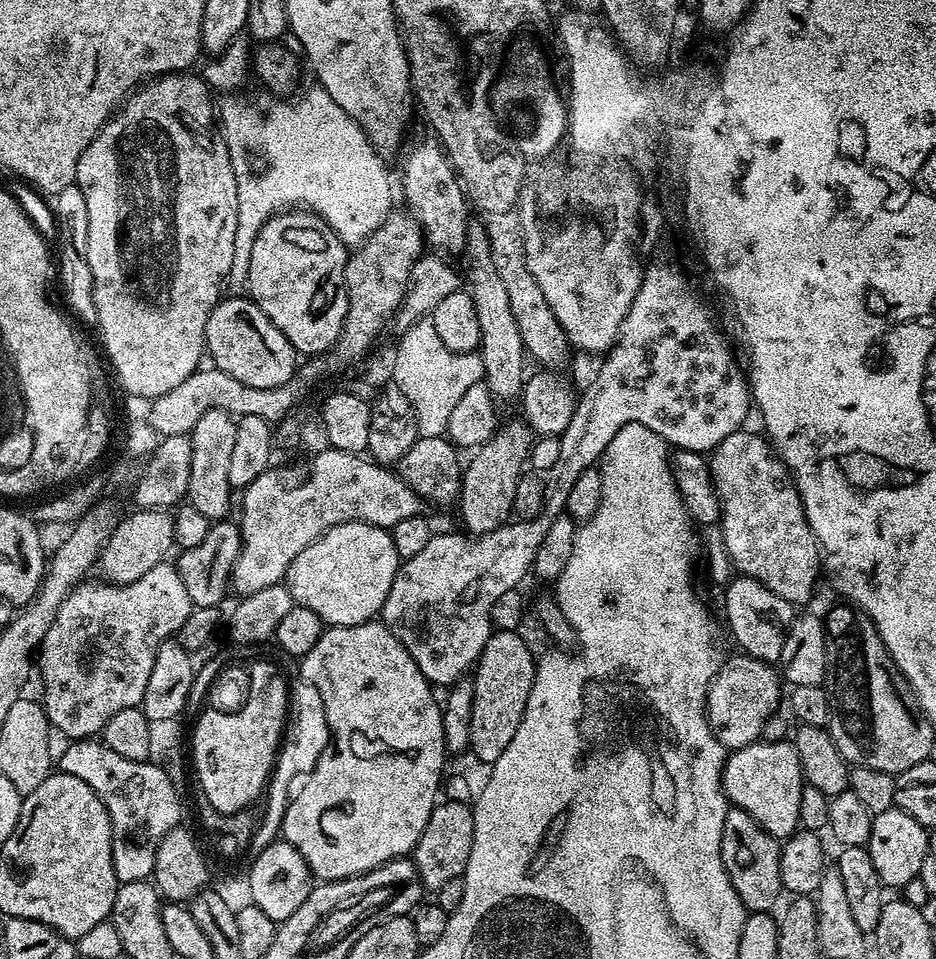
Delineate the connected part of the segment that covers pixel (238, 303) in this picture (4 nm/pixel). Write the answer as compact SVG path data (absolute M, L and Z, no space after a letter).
M232 294L229 300L228 297L221 299L214 306L206 322L204 346L207 355L212 355L211 363L215 367L230 374L230 378L238 378L238 382L246 382L246 386L282 386L298 371L298 353L292 343L274 322L270 322L270 318L266 318L266 314L262 314L255 302L240 294Z

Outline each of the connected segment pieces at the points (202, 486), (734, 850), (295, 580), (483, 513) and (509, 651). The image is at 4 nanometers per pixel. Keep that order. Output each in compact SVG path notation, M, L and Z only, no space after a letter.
M217 408L206 410L202 418L192 427L190 433L192 437L192 453L190 454L190 482L188 483L187 503L194 506L201 514L206 514L209 522L219 522L229 515L228 507L232 504L234 489L230 484L230 456L234 449L234 438L237 421L228 412L223 412Z
M735 806L729 807L726 822L722 822L722 866L748 912L772 912L775 904L781 903L780 896L784 892L782 886L782 870L780 869L781 841L772 836L746 810Z
M346 522L326 530L290 562L286 583L293 601L314 610L325 625L366 624L381 615L401 563L389 529Z
M516 418L509 424L501 423L486 443L471 453L472 461L467 461L460 477L460 520L465 533L481 536L490 530L498 530L509 523L513 515L514 490L525 475L526 465L534 443L534 433L523 419Z
M493 631L474 665L474 675L471 677L473 714L470 715L468 747L471 754L476 755L485 766L495 764L498 758L502 758L502 750L510 746L510 738L514 738L519 723L522 722L527 698L530 697L537 661L520 635L519 631Z

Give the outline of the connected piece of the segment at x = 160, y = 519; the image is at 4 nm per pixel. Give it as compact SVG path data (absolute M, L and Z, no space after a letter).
M140 508L121 519L120 525L110 534L106 546L100 554L98 572L105 581L114 584L129 584L146 570L154 570L154 566L165 563L168 551L173 551L176 535L172 525L173 517L159 508Z

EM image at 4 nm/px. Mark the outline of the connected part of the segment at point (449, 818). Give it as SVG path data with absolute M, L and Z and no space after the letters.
M445 799L443 802L437 803L436 807L432 809L430 818L426 822L414 849L414 863L420 875L421 885L425 889L435 890L441 888L446 882L463 876L466 870L466 862L470 862L470 846L474 846L474 814L472 808L462 801Z

